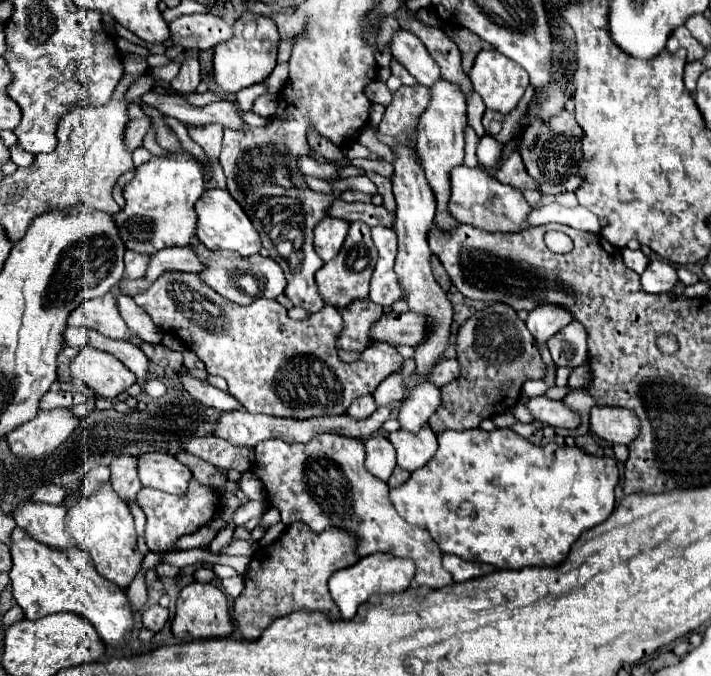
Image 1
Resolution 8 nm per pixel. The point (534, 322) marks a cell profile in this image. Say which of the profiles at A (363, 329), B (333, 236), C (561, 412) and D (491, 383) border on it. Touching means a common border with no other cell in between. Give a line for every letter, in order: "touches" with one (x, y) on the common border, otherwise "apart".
A: apart
B: apart
C: apart
D: touches (530, 333)

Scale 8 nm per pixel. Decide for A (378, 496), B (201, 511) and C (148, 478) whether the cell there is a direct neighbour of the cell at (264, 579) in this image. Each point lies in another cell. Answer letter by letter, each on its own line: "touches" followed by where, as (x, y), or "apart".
A: touches (328, 526)
B: apart
C: apart

